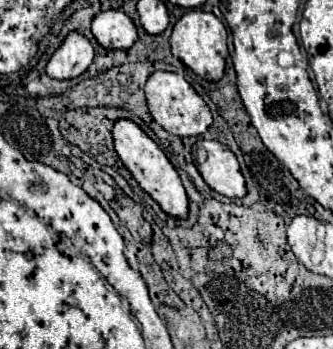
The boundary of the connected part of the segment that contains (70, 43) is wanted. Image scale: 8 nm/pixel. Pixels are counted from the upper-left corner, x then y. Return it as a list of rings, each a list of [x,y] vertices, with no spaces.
[[[70,33],[64,43],[56,49],[46,65],[46,75],[52,79],[76,79],[94,61],[94,49],[90,41],[80,33]]]

